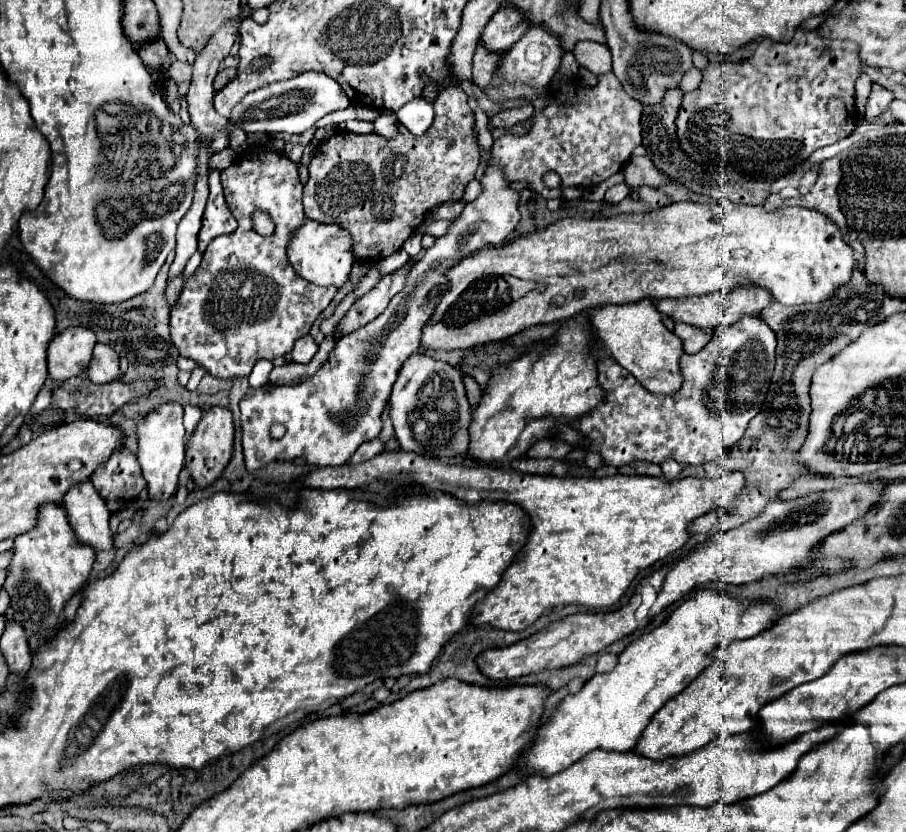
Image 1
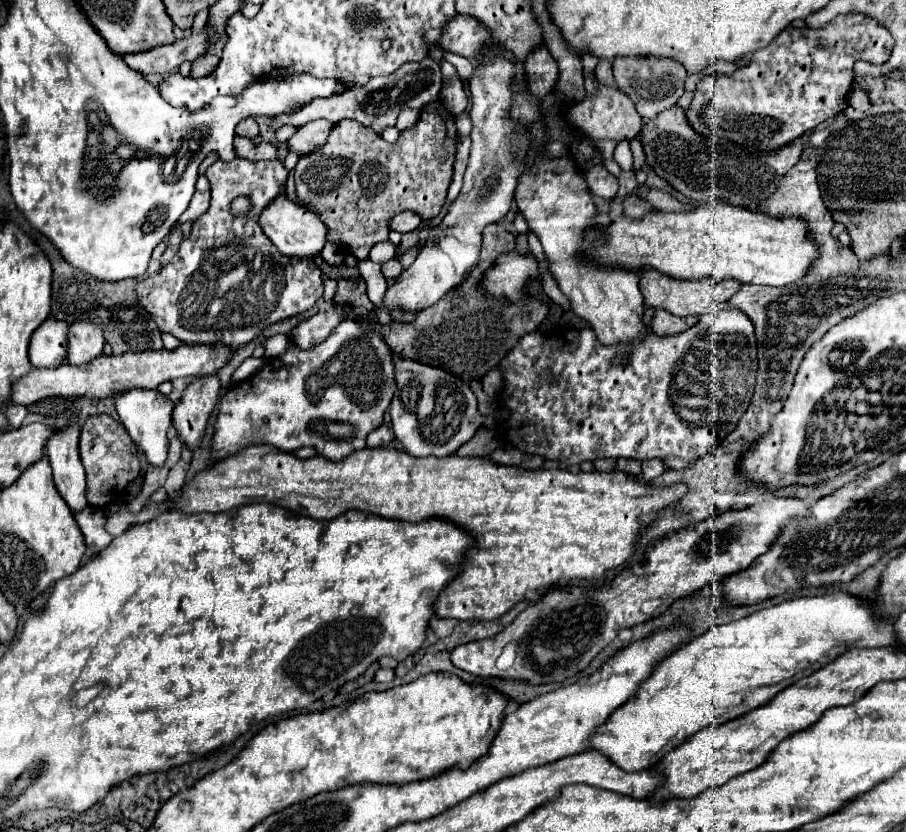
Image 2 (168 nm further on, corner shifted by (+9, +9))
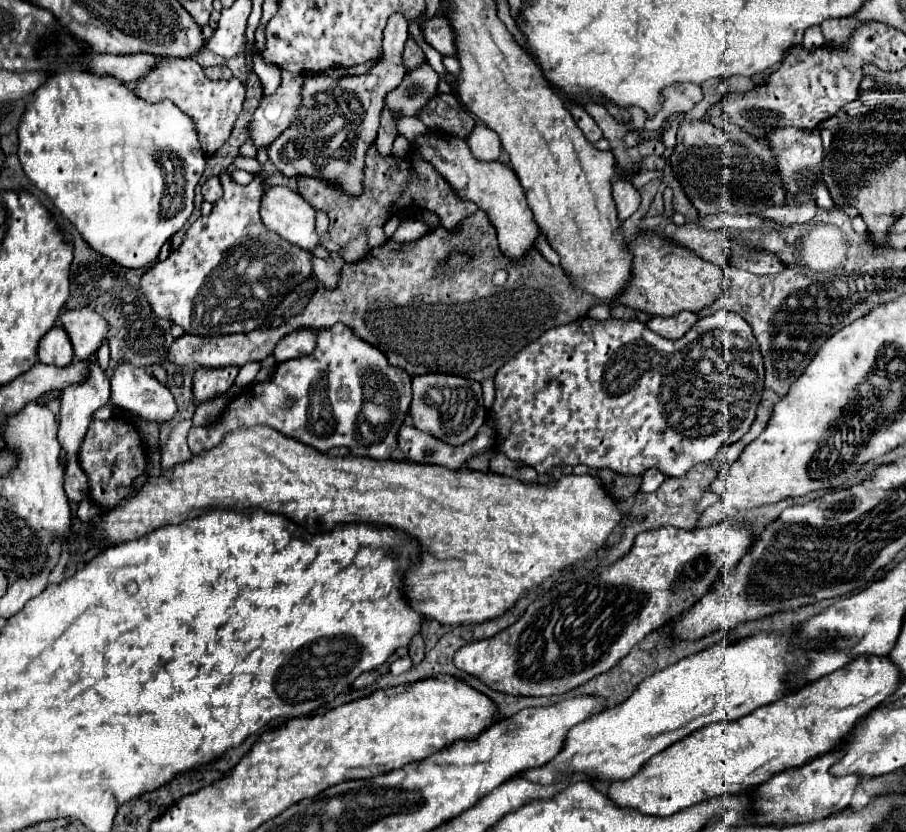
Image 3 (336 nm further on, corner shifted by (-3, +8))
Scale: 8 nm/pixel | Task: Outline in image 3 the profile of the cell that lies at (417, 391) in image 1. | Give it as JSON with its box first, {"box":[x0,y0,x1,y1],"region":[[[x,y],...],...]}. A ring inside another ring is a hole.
{"box":[410,373,486,445],"region":[[[430,373],[414,377],[412,387],[414,387],[414,397],[410,405],[410,415],[414,419],[414,427],[438,437],[444,443],[462,445],[470,441],[486,421],[482,387],[478,381],[470,381],[456,375]]]}

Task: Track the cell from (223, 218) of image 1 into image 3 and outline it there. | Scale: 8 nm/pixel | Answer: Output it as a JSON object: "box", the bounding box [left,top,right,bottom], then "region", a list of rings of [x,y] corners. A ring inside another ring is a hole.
{"box":[202,177,222,203],"region":[[[210,177],[210,179],[202,185],[202,195],[204,195],[204,201],[216,203],[216,201],[222,197],[222,185],[220,185],[220,179],[218,179],[218,177]]]}

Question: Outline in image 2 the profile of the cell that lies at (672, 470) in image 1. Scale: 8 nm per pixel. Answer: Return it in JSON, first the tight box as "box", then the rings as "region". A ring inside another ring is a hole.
{"box":[642,458,664,482],"region":[[[650,458],[646,462],[642,462],[642,478],[646,482],[652,482],[656,476],[660,476],[664,472],[664,462],[658,458]]]}

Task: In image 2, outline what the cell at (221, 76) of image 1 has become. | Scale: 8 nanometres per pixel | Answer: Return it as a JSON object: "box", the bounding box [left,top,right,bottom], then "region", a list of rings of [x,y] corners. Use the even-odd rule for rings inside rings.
{"box":[192,54,220,78],"region":[[[206,54],[198,60],[192,62],[192,78],[202,78],[202,76],[208,76],[210,72],[214,72],[214,68],[218,66],[220,58],[214,56],[214,54]]]}

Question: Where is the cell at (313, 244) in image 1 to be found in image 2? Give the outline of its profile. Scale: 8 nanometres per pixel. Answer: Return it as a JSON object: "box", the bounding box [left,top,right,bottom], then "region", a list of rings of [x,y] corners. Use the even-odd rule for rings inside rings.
{"box":[260,194,328,258],"region":[[[286,194],[278,196],[268,208],[264,208],[264,212],[260,214],[260,226],[264,234],[272,240],[272,244],[284,256],[290,256],[290,258],[316,258],[324,248],[326,234],[328,234],[328,228],[322,224],[318,214],[288,200]]]}

